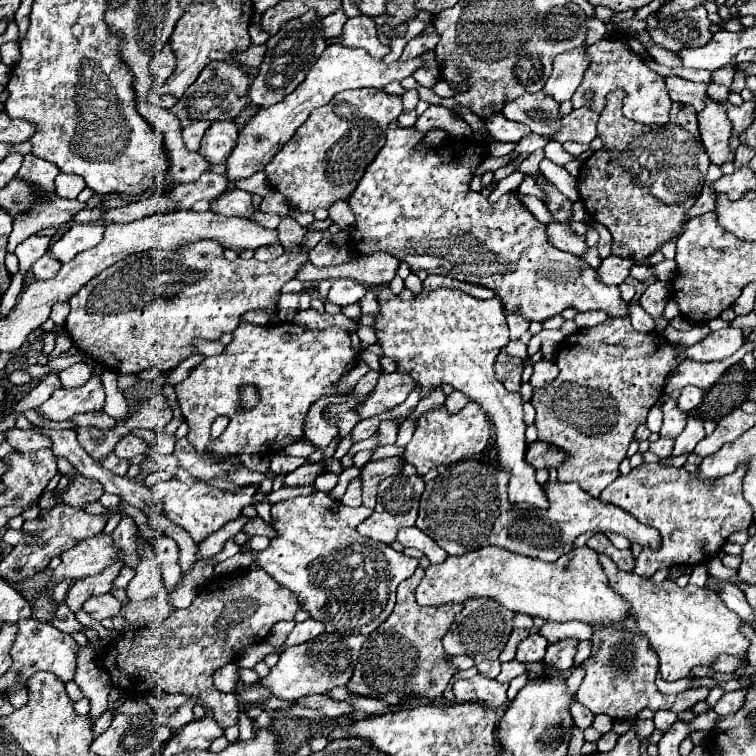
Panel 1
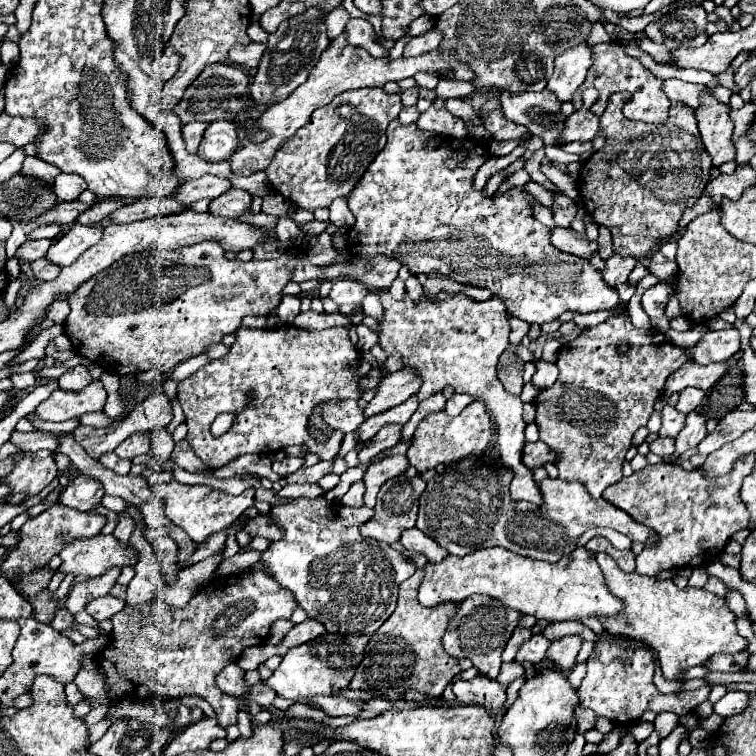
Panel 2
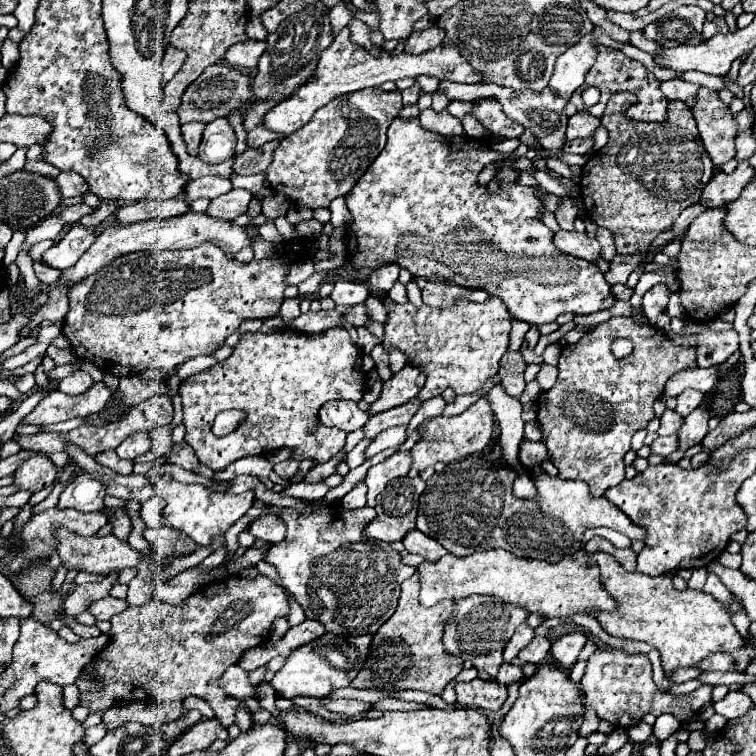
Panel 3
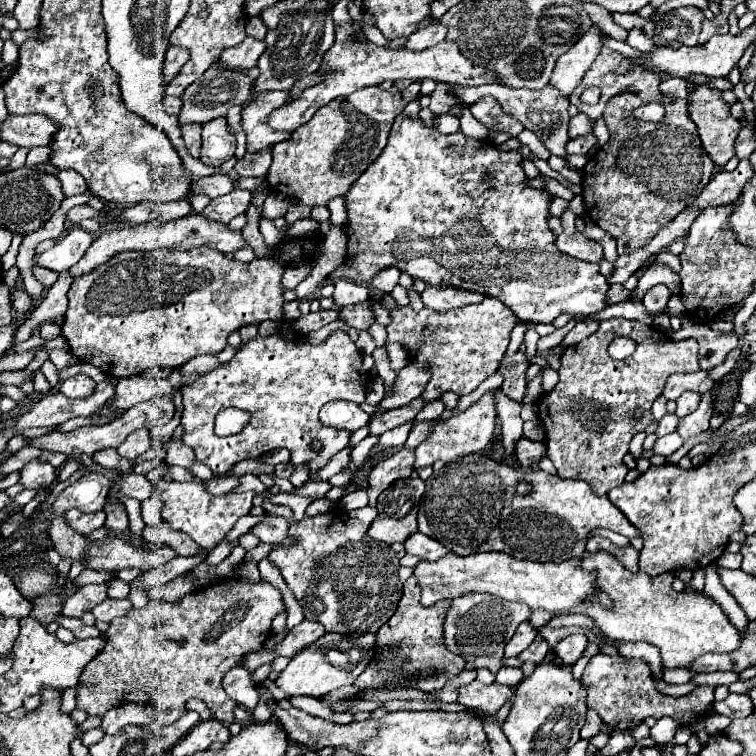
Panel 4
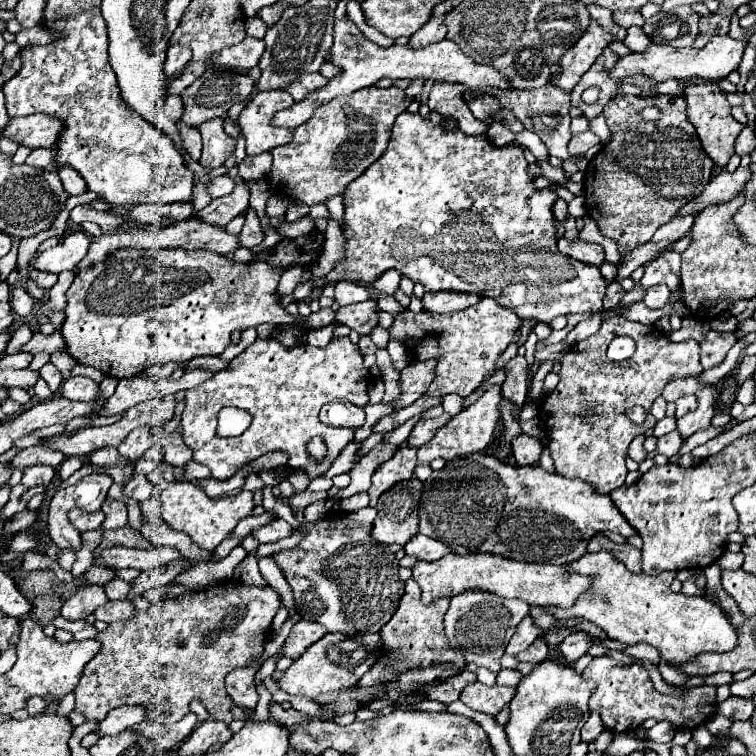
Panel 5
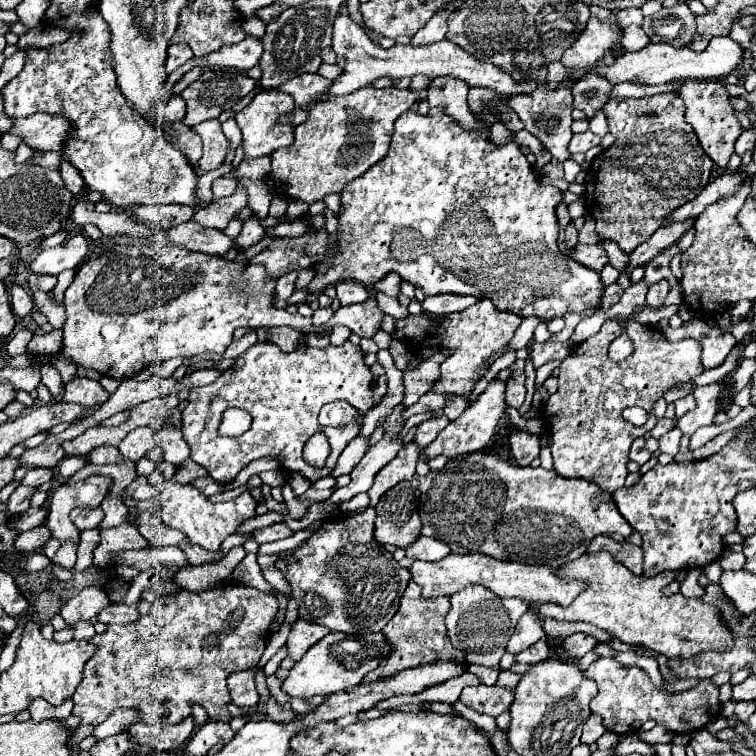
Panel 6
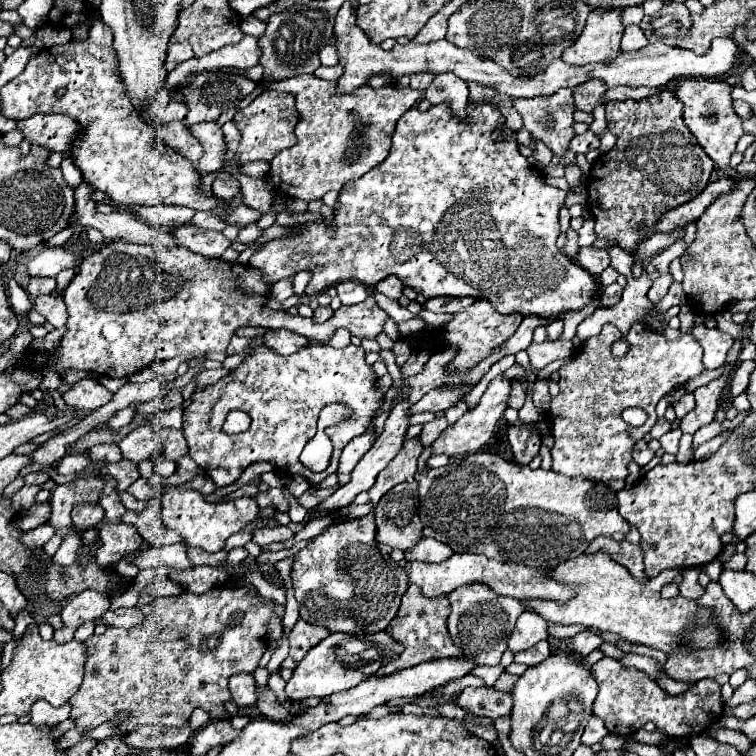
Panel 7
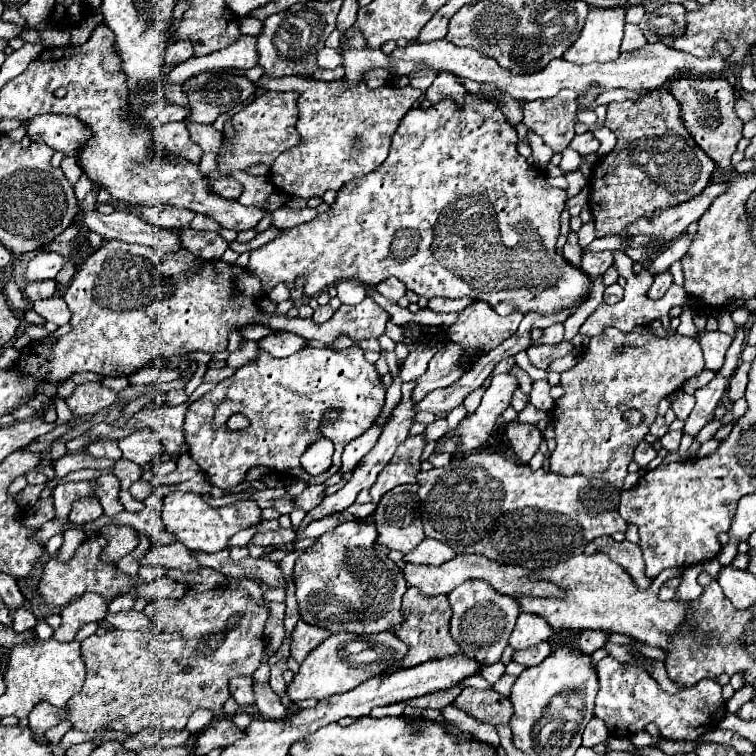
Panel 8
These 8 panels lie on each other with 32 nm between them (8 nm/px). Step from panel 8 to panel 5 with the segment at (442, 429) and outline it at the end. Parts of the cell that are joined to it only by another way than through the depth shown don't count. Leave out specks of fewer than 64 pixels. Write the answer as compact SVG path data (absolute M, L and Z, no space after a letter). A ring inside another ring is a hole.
M442 414L440 418L420 420L420 422L418 422L418 428L414 428L414 430L412 430L408 444L410 444L410 446L416 446L416 448L424 446L426 442L430 442L430 440L434 438L434 434L438 432L438 428L442 428L448 420L450 420L450 416L448 416L448 414Z

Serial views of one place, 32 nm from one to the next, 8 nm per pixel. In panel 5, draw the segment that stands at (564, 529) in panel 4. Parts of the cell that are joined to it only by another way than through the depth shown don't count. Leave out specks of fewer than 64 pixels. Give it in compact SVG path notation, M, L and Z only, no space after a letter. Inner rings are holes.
M470 454L464 456L466 462L448 462L440 472L426 482L426 490L420 500L420 532L434 540L440 540L450 546L454 554L486 552L496 556L508 556L510 560L520 562L538 562L538 564L568 564L586 554L588 540L598 532L618 532L624 538L636 534L628 520L620 514L608 494L598 494L592 484L576 478L564 478L556 472L546 472L540 466L512 466L494 456Z

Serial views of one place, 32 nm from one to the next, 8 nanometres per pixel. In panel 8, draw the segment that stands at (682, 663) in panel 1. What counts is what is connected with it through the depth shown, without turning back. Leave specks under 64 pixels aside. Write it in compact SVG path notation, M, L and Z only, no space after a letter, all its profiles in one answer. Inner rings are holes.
M580 554L566 562L560 562L550 568L536 570L532 574L534 580L548 580L566 592L564 598L516 598L520 604L520 612L530 612L542 616L554 630L570 628L570 630L610 630L630 636L636 642L646 646L656 646L668 650L670 638L678 632L680 622L686 618L688 602L658 600L660 586L674 578L676 570L664 570L658 578L654 578L652 586L644 592L636 588L630 576L608 556L604 554Z

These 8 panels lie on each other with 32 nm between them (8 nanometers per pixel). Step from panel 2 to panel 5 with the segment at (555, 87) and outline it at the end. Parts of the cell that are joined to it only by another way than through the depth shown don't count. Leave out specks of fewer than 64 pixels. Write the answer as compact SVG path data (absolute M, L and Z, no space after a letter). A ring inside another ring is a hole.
M596 20L590 22L590 26L586 28L584 36L572 46L568 48L568 52L564 52L564 56L560 58L560 66L562 72L556 74L552 80L558 88L570 92L578 80L582 78L584 72L588 72L588 68L596 62L596 58L602 54L602 50L614 40L614 36L602 28Z

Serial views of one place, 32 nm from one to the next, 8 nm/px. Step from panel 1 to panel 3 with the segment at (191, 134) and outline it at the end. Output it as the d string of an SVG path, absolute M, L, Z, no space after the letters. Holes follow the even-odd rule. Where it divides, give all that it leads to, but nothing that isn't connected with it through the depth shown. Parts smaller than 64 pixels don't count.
M190 122L190 124L184 124L182 126L182 138L186 142L186 148L192 156L198 156L198 146L200 146L200 140L202 140L202 130L204 130L204 124L200 122Z

